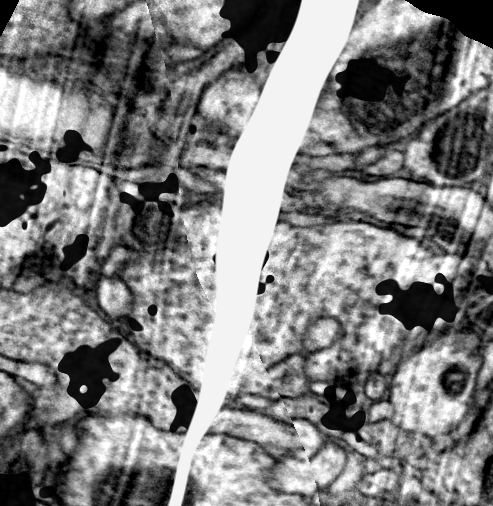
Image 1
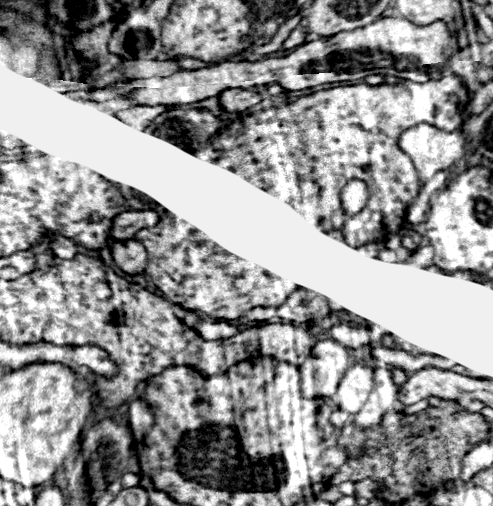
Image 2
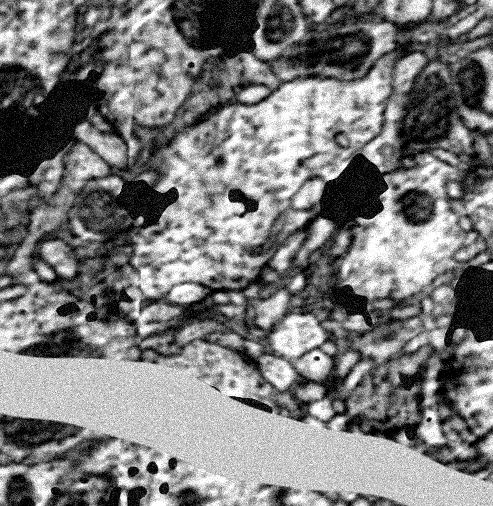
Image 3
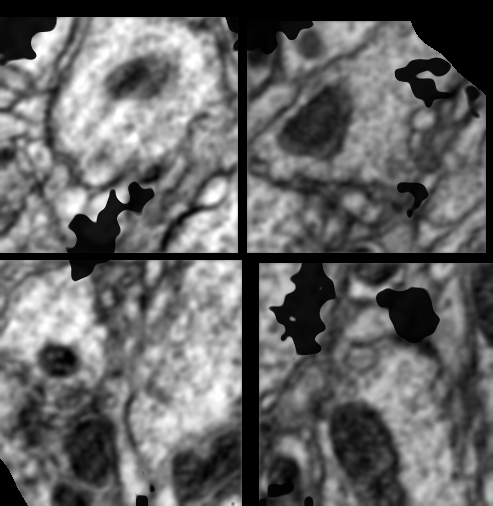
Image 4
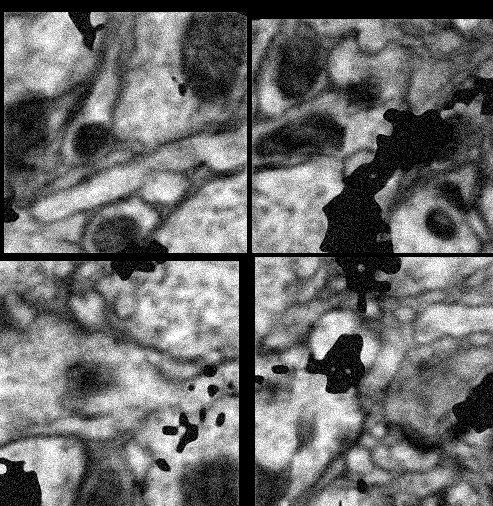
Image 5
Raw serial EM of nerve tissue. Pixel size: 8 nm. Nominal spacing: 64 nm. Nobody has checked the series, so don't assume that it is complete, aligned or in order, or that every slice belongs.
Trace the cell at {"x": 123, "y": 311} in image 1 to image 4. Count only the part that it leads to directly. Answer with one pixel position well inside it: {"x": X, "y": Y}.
{"x": 359, "y": 206}

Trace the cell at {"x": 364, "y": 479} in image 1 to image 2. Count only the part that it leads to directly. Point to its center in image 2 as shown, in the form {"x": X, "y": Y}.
{"x": 447, "y": 385}

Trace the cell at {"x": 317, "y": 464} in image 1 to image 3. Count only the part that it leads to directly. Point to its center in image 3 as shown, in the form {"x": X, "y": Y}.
{"x": 316, "y": 367}

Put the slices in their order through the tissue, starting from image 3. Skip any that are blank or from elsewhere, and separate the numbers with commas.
3, 4, 5, 2, 1

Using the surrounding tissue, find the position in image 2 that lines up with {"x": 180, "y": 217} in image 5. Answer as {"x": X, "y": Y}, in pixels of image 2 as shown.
{"x": 245, "y": 126}

